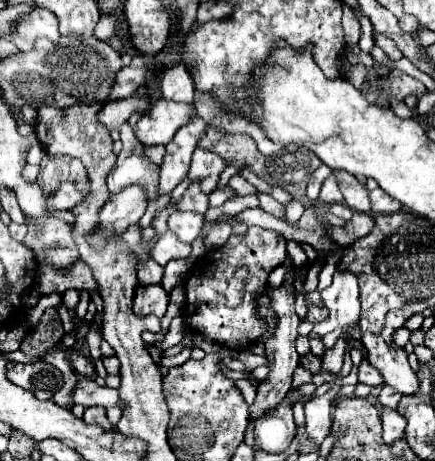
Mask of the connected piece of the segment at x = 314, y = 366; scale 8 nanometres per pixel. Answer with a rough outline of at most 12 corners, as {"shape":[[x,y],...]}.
{"shape":[[313,354],[301,356],[299,362],[311,374],[321,370],[321,360]]}

